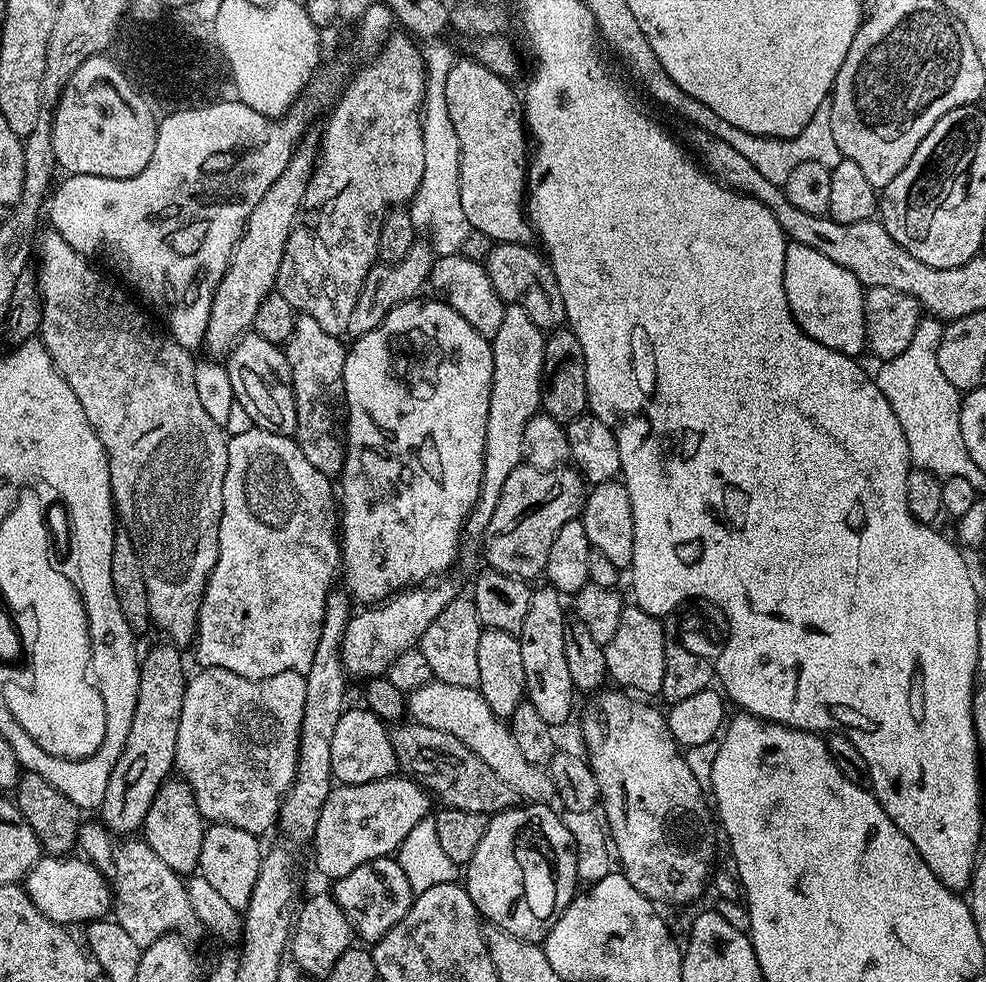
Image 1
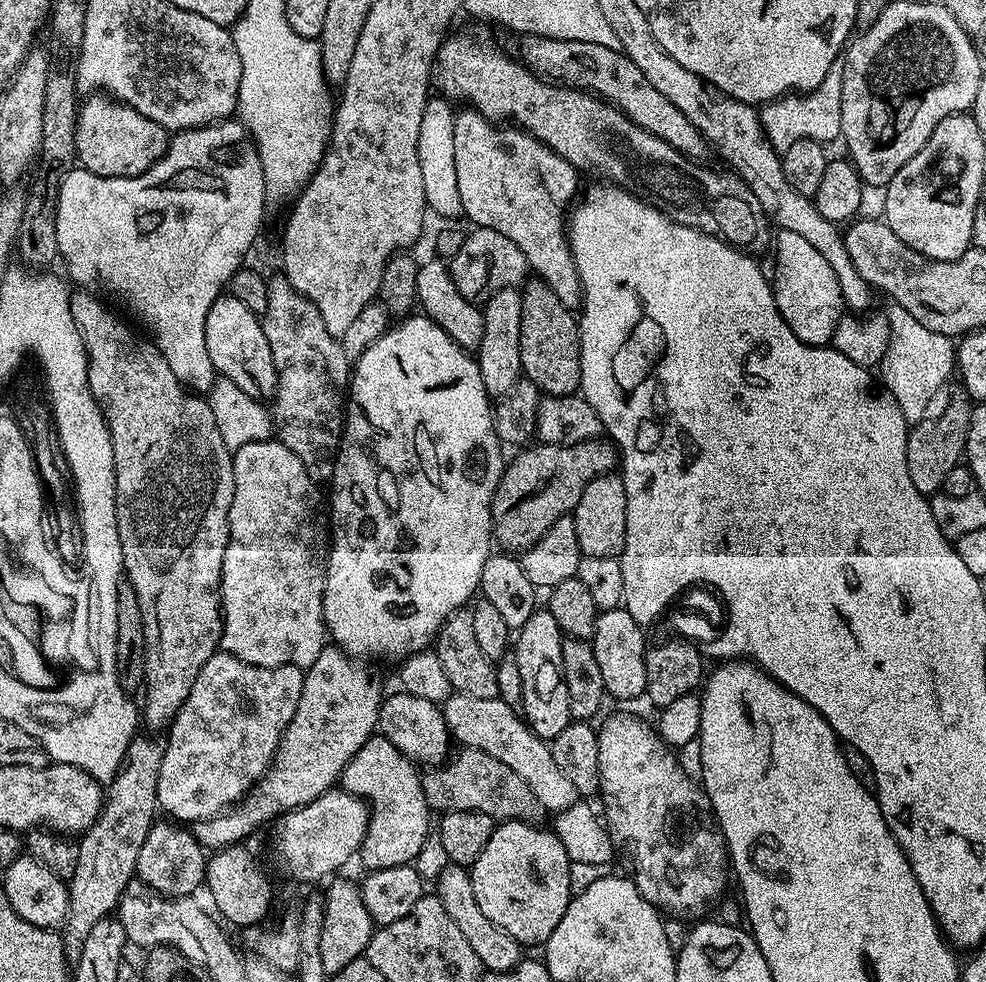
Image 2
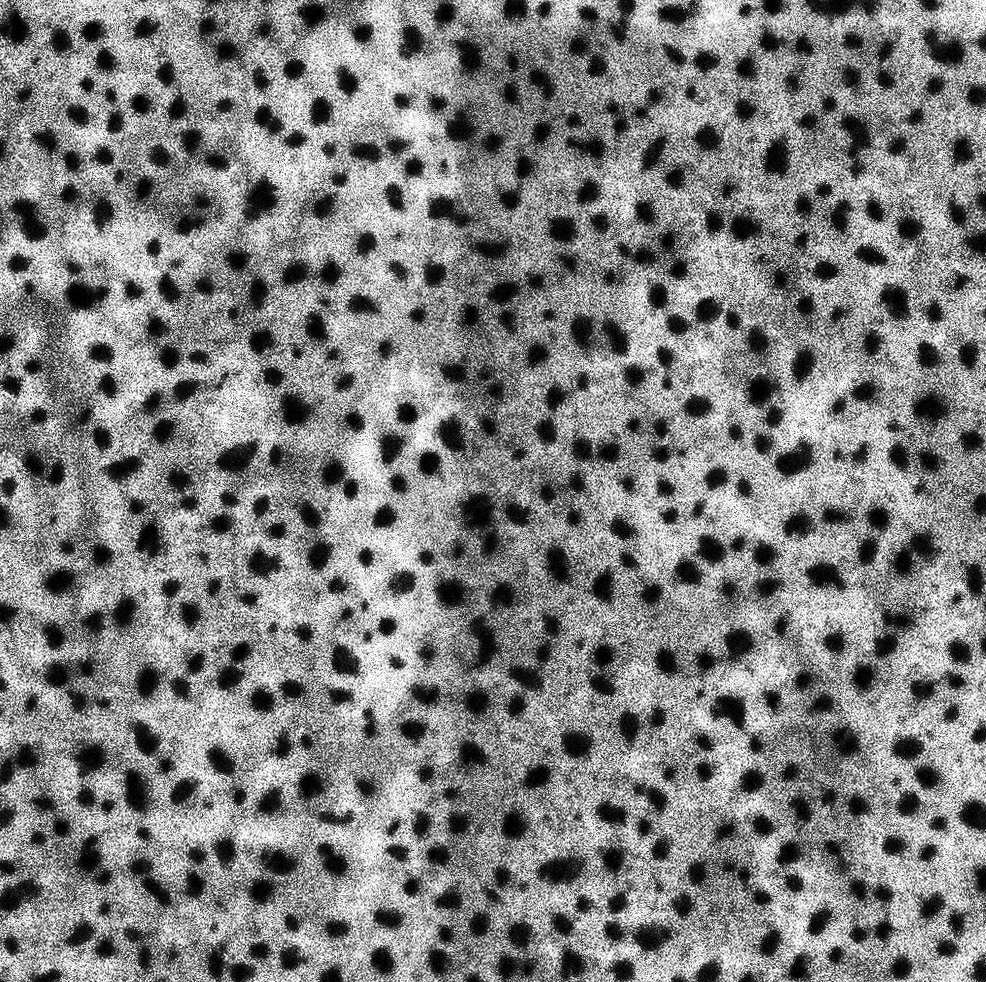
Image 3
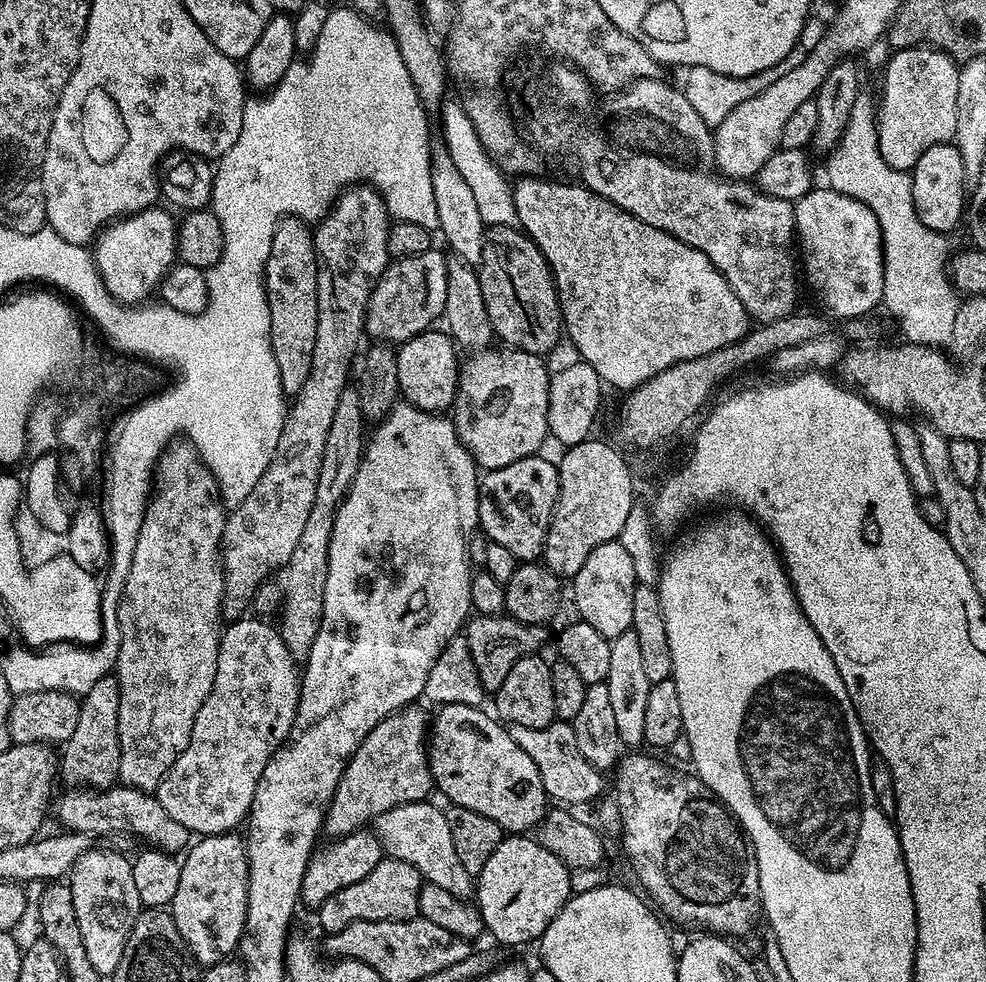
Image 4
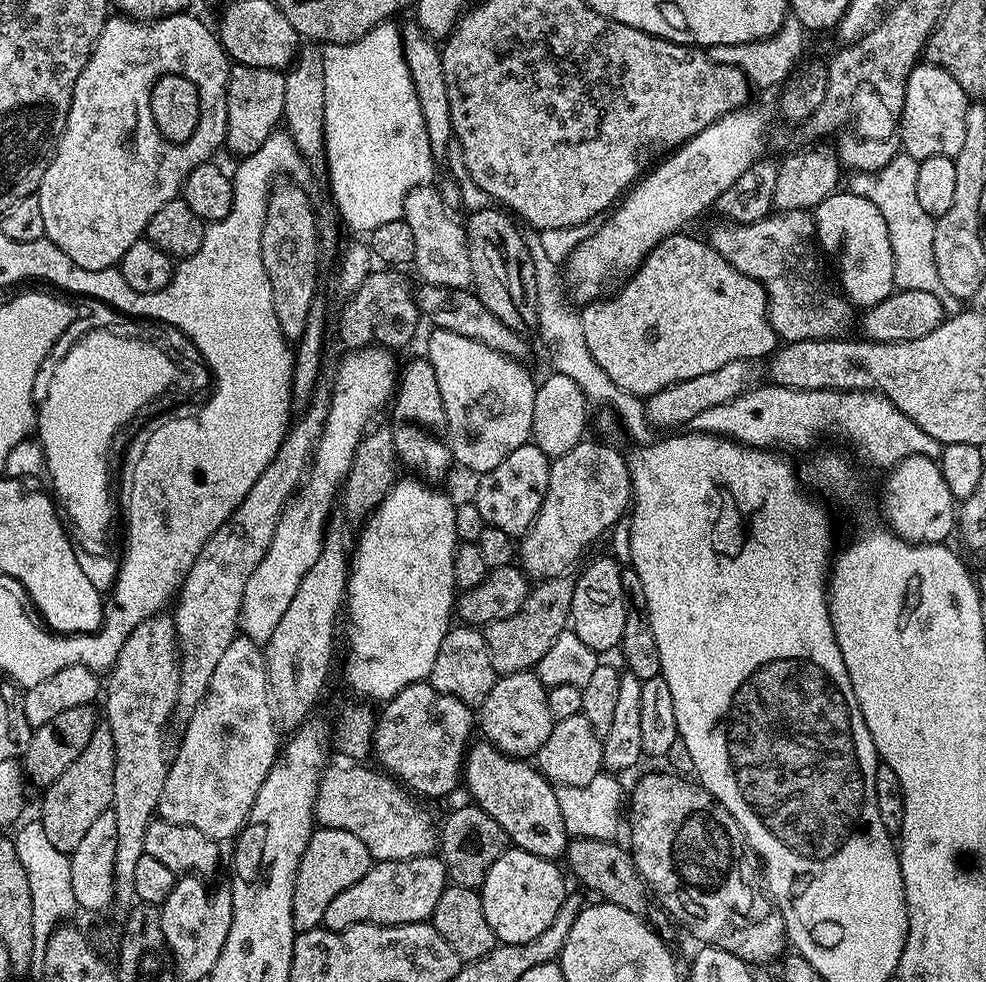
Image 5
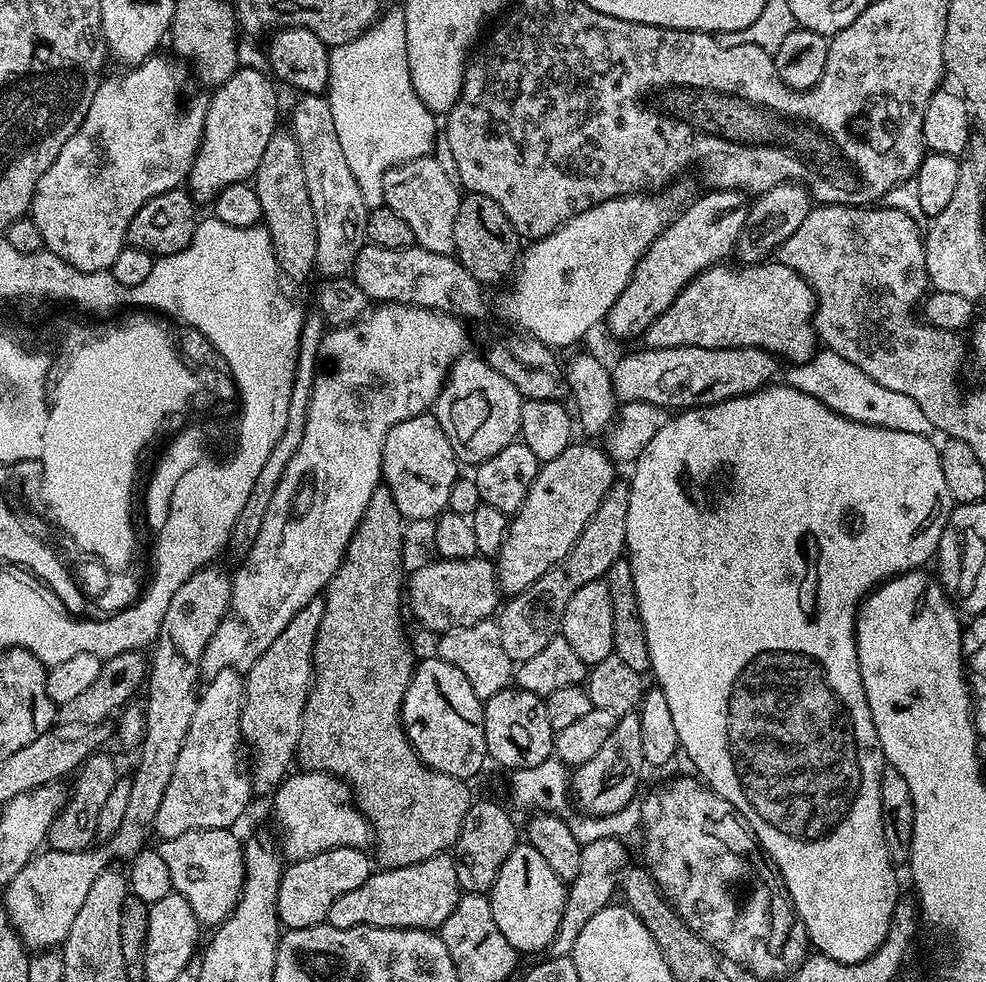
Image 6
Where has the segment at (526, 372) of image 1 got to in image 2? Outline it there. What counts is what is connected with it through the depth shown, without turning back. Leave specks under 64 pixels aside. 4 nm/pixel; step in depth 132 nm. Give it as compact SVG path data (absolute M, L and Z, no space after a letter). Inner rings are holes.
M498 288L482 304L484 314L482 342L475 353L475 358L476 363L480 365L484 389L492 398L506 395L522 378L520 370L522 304L520 298L521 293L516 288Z

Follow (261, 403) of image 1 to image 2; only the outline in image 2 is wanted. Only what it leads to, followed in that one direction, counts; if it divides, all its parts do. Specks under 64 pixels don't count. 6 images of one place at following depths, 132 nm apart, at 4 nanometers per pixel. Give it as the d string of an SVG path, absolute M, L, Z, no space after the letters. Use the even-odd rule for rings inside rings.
M222 294L210 306L206 316L206 351L210 353L210 362L216 367L223 379L234 382L250 398L268 402L276 395L276 367L270 354L270 344L266 342L261 317L238 302L230 294Z

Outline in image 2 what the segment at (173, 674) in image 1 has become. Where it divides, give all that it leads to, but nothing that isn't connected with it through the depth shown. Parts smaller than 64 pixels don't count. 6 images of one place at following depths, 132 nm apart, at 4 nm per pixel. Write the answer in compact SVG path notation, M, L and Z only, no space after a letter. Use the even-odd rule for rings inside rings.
M138 734L128 744L120 770L106 788L104 807L100 810L100 817L79 837L78 867L67 881L68 885L68 918L62 925L64 937L64 952L69 961L74 962L82 954L82 946L86 942L86 934L94 930L99 920L109 919L117 911L120 897L129 891L131 880L136 876L138 850L142 850L142 842L146 842L146 834L150 834L152 825L158 816L158 770L162 770L162 756L164 744L151 740L144 734Z

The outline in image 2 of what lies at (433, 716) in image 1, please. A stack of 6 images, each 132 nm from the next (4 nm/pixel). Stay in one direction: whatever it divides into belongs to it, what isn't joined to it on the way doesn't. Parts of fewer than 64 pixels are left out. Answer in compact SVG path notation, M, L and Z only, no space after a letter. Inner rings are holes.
M453 694L444 701L442 711L451 739L455 743L457 740L457 745L482 750L490 754L490 758L506 762L506 766L510 766L510 770L514 770L514 774L534 790L534 798L542 802L545 813L555 814L578 803L574 782L558 770L549 741L534 734L517 709L506 706L506 702L498 698L491 700Z

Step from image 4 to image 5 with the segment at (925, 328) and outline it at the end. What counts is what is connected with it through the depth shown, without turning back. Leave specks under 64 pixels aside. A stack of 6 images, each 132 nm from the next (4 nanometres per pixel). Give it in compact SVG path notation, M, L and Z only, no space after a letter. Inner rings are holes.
M897 154L888 164L873 172L857 172L851 178L850 191L874 202L882 218L886 218L886 230L890 230L890 246L894 250L894 282L899 290L926 290L940 297L945 313L957 311L955 296L945 294L942 278L938 278L938 266L934 263L934 230L936 220L918 203L919 160Z

